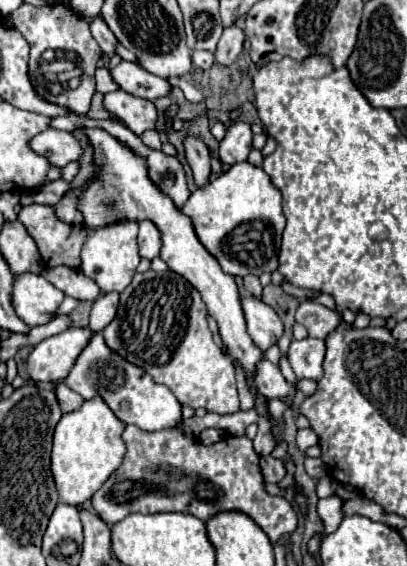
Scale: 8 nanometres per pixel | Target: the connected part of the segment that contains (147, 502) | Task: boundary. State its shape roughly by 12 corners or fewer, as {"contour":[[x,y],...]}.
{"contour":[[178,426],[122,432],[126,456],[92,496],[200,520],[240,510],[276,542],[298,516],[264,490],[246,436],[204,446]]}

